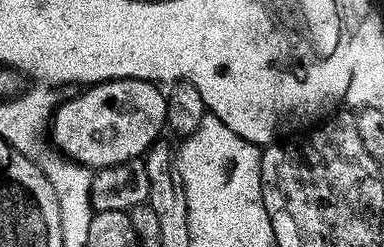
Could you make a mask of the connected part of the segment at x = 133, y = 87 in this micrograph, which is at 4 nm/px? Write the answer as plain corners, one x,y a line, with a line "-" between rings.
106,80
83,89
81,96
68,100
50,120
50,140
56,143
55,151
69,161
84,165
89,170
99,170
139,161
153,144
161,139
168,119
165,93
150,80

